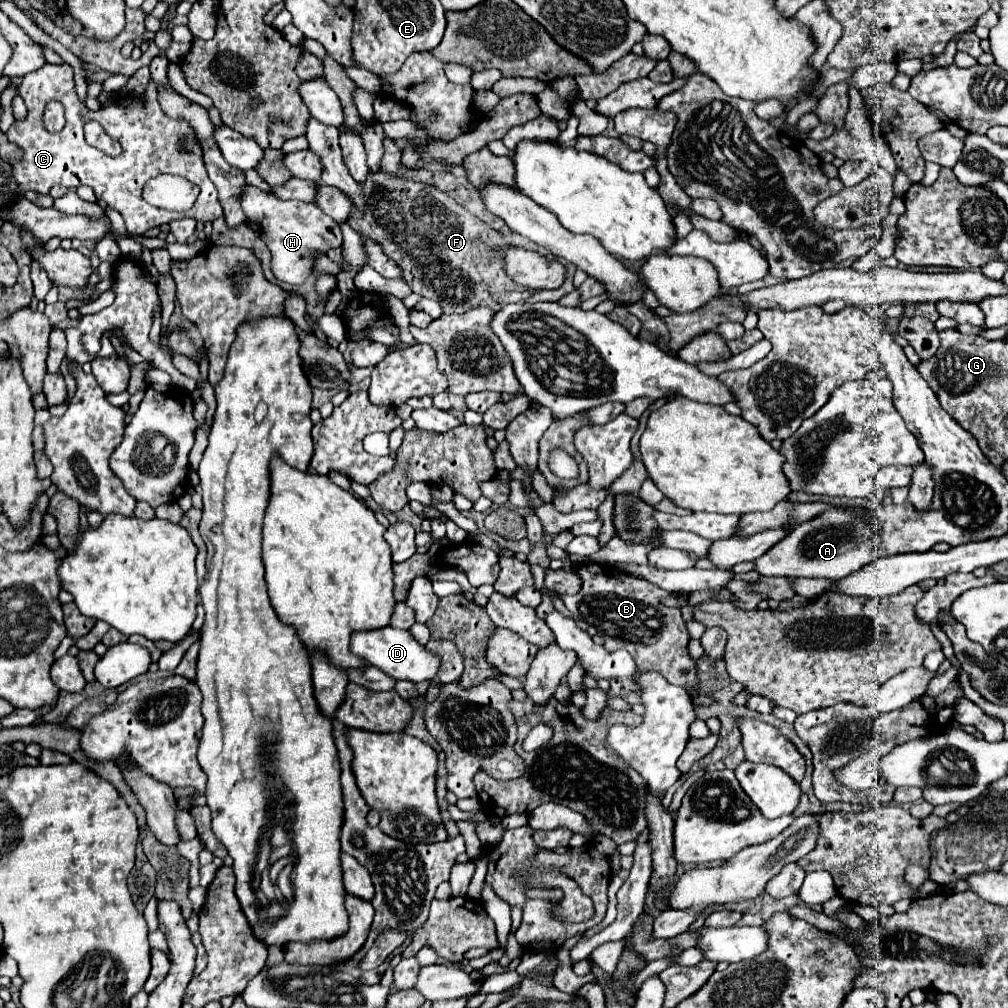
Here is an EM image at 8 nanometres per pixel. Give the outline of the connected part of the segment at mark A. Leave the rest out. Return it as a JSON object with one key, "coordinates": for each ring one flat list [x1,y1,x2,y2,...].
{"coordinates":[[835,510,833,514,823,514,821,518,807,522,805,526,793,528,781,542,777,542,773,548,769,548,763,556,755,560,755,570,763,576,805,576,805,578,841,580,873,562,877,558,875,546,877,546,877,534,873,534,873,526,869,526,869,522,861,520,859,516,853,516,849,510]]}

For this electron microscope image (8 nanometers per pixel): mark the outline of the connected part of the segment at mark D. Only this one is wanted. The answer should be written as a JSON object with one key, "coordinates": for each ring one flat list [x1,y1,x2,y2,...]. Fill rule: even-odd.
{"coordinates":[[385,626,381,630,363,630,353,632,351,636,351,654,365,660,369,666,375,666,389,674,395,680,411,680,411,682,423,682,431,680,439,670,439,658,421,646,409,630,397,630,391,626]]}

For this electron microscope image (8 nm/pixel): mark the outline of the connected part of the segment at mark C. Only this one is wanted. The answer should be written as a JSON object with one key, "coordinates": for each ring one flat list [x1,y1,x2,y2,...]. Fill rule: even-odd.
{"coordinates":[[45,64,43,68,23,76,13,78,9,86,19,86,19,96,23,96,27,104,27,118,15,120,13,126,7,130,7,138,15,142,19,148,23,148,23,158,19,162,11,162,13,176,21,190,33,190,37,194,49,194,51,186,61,184,69,190,77,190,81,184,93,188,97,200,105,202,107,208,117,210,125,226,131,234,145,234,149,228,169,224,177,218,195,218,199,222,213,222,215,218,223,216,223,208,217,200,217,190,213,182,207,176,207,170,203,166,201,158,201,146,197,138,193,138,193,130,185,126,185,122,177,122,173,118,167,118,157,102,157,90,153,82,149,82,143,96,135,98,119,98,115,104,101,108,97,112,91,112,75,92,73,82,73,68,69,64,53,66],[57,100,65,108,65,128,61,132,49,132,43,124,43,112,47,102],[155,108,159,108,159,116,155,116],[95,120,103,126,105,134,115,138,123,146,123,154,117,158,111,158,103,154,101,150,89,146,83,138,83,126],[157,174,177,174,187,178,189,182,197,184,201,188,201,194,195,202,195,206,187,214,173,214,155,206,149,206,141,192,147,180,151,180]]}

